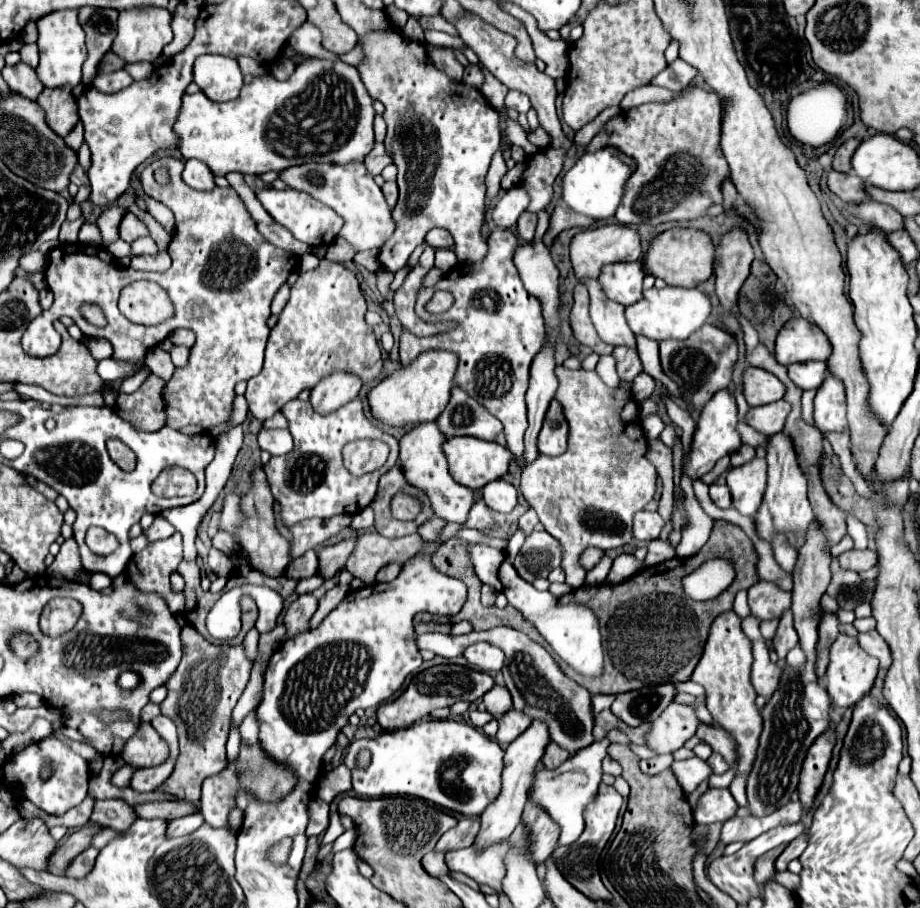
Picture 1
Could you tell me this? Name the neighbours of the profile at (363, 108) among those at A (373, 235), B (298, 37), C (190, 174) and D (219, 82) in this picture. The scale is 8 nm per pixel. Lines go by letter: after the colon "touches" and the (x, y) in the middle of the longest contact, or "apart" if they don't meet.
A: touches (321, 162)
B: touches (325, 59)
C: touches (203, 163)
D: touches (218, 101)

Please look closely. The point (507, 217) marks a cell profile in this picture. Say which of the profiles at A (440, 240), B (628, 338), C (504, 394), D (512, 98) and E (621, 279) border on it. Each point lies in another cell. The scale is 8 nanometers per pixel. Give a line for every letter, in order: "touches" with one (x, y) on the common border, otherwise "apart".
A: apart
B: apart
C: touches (504, 228)
D: apart
E: apart

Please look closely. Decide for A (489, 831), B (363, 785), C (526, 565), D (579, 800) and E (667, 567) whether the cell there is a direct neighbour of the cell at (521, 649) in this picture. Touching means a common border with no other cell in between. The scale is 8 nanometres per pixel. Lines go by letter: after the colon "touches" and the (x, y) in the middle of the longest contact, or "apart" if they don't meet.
A: touches (547, 725)
B: apart
C: apart
D: touches (583, 747)
E: touches (587, 690)

